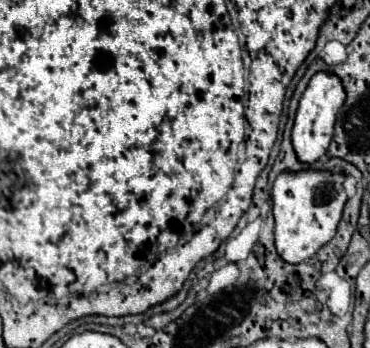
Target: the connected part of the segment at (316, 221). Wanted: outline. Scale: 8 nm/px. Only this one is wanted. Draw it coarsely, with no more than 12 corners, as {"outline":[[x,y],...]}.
{"outline":[[283,171],[273,185],[275,247],[313,257],[347,203],[341,171]]}

